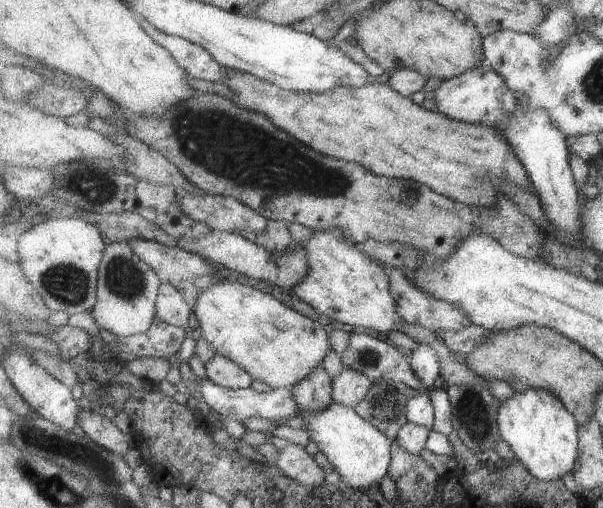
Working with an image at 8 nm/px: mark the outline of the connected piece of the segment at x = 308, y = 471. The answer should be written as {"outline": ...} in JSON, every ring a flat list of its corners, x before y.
{"outline":[[287,441,285,447,278,451,275,464,289,478,313,488,325,486,325,470,315,462,307,447]]}

